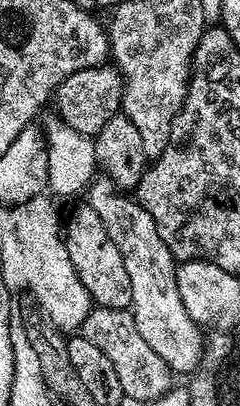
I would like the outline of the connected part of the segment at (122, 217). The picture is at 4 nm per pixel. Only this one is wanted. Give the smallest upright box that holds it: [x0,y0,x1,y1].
[86,174,205,374]

